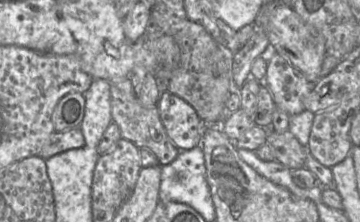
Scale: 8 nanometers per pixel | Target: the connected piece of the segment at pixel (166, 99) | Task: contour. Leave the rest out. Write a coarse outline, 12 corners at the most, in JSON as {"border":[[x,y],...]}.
{"border":[[163,91],[157,108],[180,151],[201,145],[203,124],[190,104]]}

